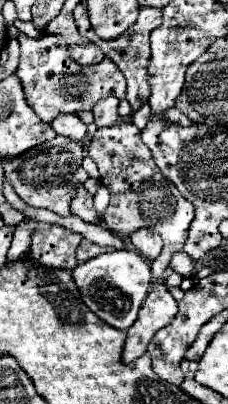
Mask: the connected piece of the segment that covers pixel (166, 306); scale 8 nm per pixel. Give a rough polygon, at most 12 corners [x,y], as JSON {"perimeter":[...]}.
{"perimeter":[[163,283],[143,301],[127,331],[121,361],[147,351],[159,329],[177,315],[177,301]]}

